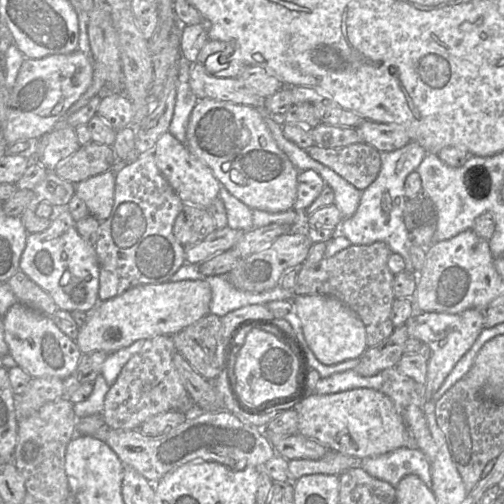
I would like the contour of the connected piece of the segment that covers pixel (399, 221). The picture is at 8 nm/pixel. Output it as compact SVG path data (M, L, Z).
M415 141L394 151L380 152L381 168L377 178L362 191L356 212L342 220L335 228L336 234L346 237L352 245L370 245L381 241L392 253L399 254L403 258L410 258L411 239L403 220L403 210L407 199L404 183L407 176L418 168L426 154L424 148Z

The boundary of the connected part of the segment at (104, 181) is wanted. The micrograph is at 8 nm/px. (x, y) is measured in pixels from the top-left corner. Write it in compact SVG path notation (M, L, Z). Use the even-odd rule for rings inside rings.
M115 170L89 177L75 184L75 195L81 198L92 216L106 220L114 204Z

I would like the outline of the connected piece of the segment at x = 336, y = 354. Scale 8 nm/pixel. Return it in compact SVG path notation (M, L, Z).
M298 295L293 297L292 302L301 321L305 341L322 364L335 365L360 358L367 350L362 320L339 299L327 295Z

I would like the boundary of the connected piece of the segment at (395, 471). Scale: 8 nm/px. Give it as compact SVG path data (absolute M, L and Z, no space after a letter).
M397 448L388 453L359 460L359 467L369 475L396 488L400 480L409 474L417 475L431 489L430 462L420 449Z

